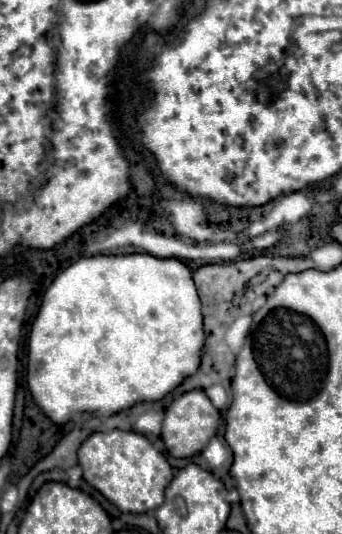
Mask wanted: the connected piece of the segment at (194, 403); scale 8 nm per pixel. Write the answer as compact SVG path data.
M191 390L191 392L185 392L167 408L161 438L167 446L167 452L173 458L189 458L199 454L207 446L209 438L215 434L217 424L219 424L219 410L211 404L207 394L203 390Z

